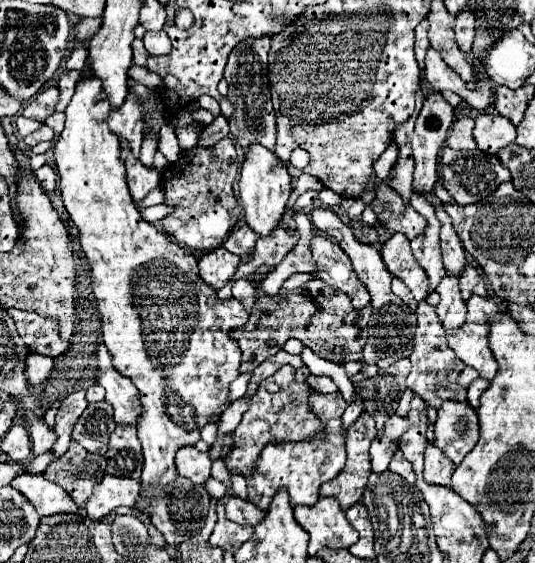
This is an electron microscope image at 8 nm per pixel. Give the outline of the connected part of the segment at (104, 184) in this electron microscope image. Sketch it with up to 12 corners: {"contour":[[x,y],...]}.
{"contour":[[81,75],[55,163],[141,485],[229,407],[249,313],[143,221]]}

